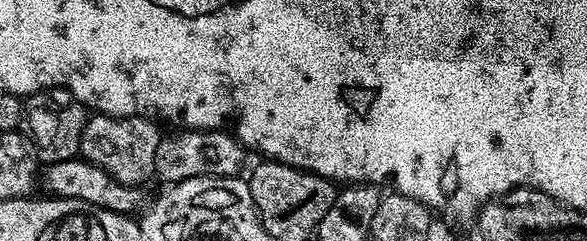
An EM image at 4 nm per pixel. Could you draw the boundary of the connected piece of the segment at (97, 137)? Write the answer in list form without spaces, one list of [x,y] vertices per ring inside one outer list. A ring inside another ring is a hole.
[[[91,113],[84,124],[84,132],[80,136],[79,155],[87,162],[96,164],[96,168],[104,168],[108,176],[120,180],[120,184],[141,187],[142,182],[155,177],[154,165],[156,164],[156,148],[160,148],[163,131],[158,131],[159,123],[155,119],[139,116],[136,118],[113,118],[107,114]]]

